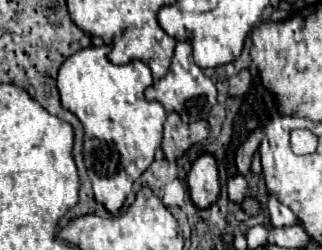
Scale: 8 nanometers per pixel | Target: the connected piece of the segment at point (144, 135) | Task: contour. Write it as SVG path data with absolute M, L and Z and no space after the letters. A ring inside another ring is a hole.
M88 46L66 58L58 72L58 92L62 106L74 112L84 126L84 164L96 202L104 204L108 212L116 214L130 194L134 180L152 164L154 152L162 142L162 124L166 122L167 112L162 104L148 102L144 98L144 90L152 84L152 72L144 62L134 60L130 64L116 66L106 54L108 46Z

